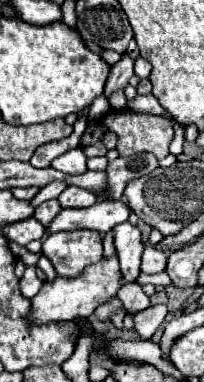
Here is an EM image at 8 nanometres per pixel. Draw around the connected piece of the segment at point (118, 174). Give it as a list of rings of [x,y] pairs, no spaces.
[[[134,154],[128,158],[120,156],[114,162],[108,162],[108,168],[106,168],[108,198],[120,200],[124,196],[124,188],[130,180],[142,178],[142,176],[150,174],[154,168],[158,168],[158,160],[152,154]]]

